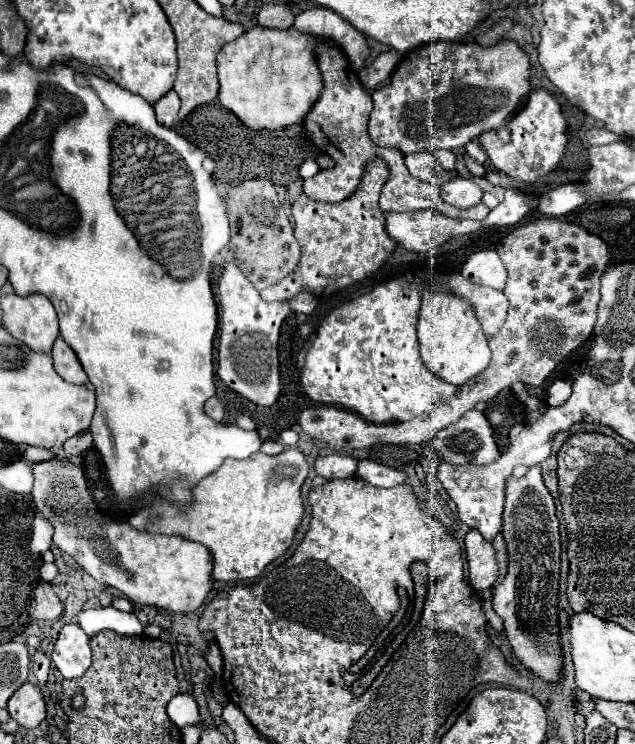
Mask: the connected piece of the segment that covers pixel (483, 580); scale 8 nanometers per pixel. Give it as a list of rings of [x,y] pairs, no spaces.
[[[478,530],[466,534],[466,562],[468,562],[468,580],[474,590],[492,588],[498,578],[498,566],[494,558],[494,548],[488,540],[480,536]]]

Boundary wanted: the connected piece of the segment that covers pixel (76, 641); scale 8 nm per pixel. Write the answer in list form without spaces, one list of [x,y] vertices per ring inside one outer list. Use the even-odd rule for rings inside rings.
[[[78,624],[62,626],[52,650],[52,664],[64,678],[78,678],[90,668],[90,636]]]

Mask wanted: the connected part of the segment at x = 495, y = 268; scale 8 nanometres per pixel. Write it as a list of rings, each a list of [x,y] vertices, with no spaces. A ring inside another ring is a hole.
[[[478,250],[462,266],[462,276],[474,284],[486,284],[496,290],[504,290],[506,268],[496,250]]]

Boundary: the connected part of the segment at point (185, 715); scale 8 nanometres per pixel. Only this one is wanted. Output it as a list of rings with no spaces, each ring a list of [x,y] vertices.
[[[190,694],[174,696],[168,704],[168,716],[176,726],[188,726],[188,724],[202,722],[198,704],[196,704],[194,696],[190,696]]]

